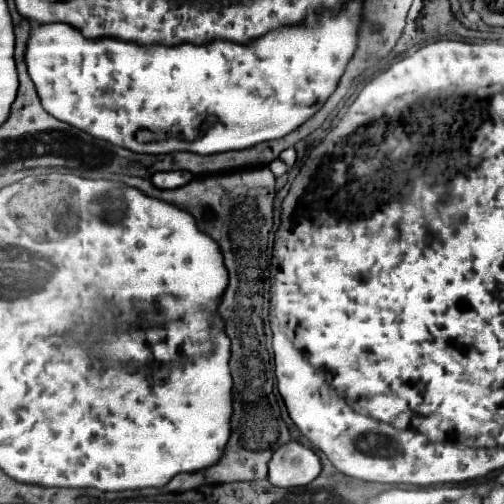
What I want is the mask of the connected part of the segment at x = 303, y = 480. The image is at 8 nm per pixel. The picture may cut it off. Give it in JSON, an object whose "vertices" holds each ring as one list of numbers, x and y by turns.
{"vertices":[[289,441,285,447,279,447,269,461,269,481,275,487,303,487,319,473,319,457,297,441]]}

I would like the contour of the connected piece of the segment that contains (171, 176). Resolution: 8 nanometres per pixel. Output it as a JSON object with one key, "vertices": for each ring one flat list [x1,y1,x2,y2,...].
{"vertices":[[161,171,151,177,155,187,159,187,159,189,177,189,177,187,183,187,185,183,189,183,191,179,193,179,193,175,189,171]]}

